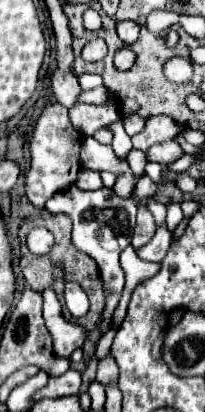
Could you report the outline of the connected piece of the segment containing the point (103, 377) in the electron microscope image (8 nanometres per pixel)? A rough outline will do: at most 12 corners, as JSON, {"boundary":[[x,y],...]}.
{"boundary":[[108,356],[98,364],[96,380],[106,388],[118,380],[118,366]]}

